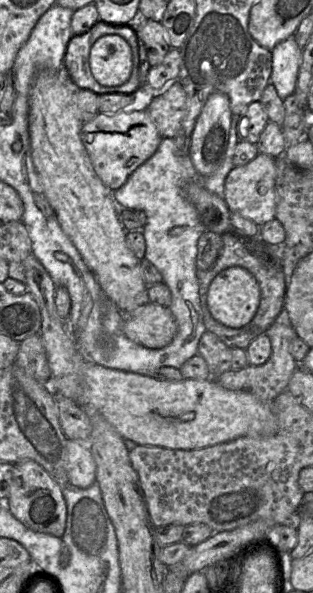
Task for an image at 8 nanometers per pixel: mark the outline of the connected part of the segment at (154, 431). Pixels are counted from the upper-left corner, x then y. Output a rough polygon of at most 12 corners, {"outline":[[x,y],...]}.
{"outline":[[22,262],[42,315],[43,386],[91,402],[123,439],[198,450],[270,437],[270,402],[213,378],[159,380],[87,362],[56,286]]}

